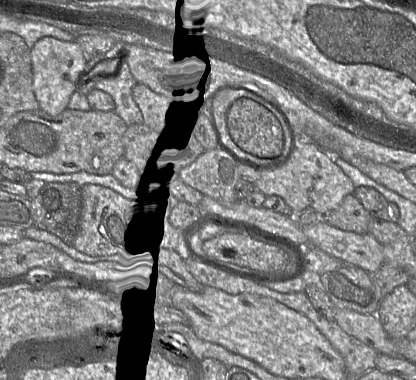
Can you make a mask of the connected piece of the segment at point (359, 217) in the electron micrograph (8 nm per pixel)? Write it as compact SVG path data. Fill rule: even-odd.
M354 194L347 195L335 210L322 217L330 225L357 234L368 233L371 214Z

